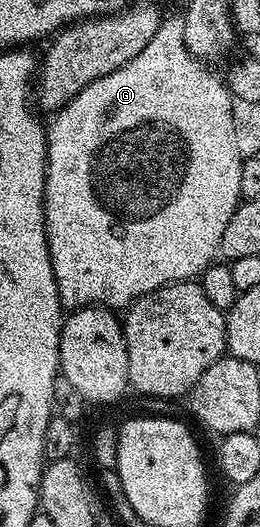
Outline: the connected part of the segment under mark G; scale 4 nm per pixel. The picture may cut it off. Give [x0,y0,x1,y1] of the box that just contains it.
[43,17,244,311]

